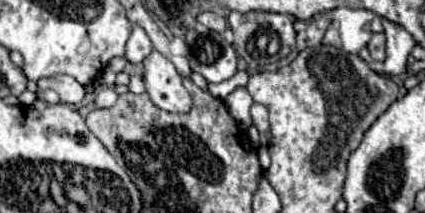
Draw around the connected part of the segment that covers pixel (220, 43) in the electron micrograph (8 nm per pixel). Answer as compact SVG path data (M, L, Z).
M197 26L187 32L185 42L189 46L187 60L191 70L199 72L207 82L219 84L237 72L237 54L221 34Z

